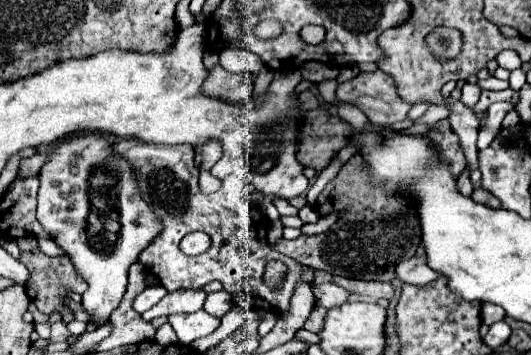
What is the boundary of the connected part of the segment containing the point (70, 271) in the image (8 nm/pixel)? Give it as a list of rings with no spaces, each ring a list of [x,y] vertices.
[[[42,251],[21,253],[20,261],[26,265],[30,273],[30,279],[25,285],[26,293],[38,310],[46,315],[50,315],[52,311],[60,311],[64,317],[64,323],[74,319],[72,311],[62,303],[62,299],[66,297],[66,289],[72,289],[74,293],[84,293],[88,287],[86,287],[86,281],[80,277],[80,273],[74,269],[72,261],[68,261],[68,257],[48,257]]]

